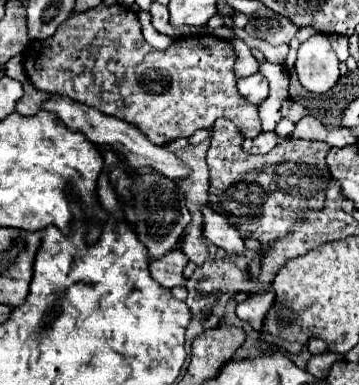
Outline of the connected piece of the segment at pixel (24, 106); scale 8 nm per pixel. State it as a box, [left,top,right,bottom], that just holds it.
[19,82,47,116]

